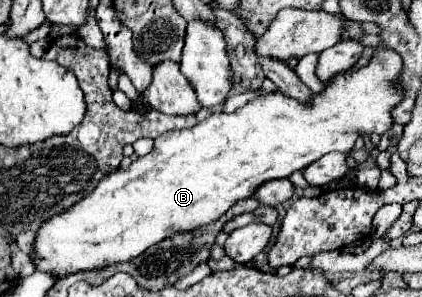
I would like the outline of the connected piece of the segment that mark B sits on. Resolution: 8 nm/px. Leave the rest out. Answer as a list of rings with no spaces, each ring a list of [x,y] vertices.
[[[381,49],[367,67],[343,73],[343,77],[327,85],[323,93],[313,95],[311,105],[299,105],[299,101],[291,101],[277,91],[259,95],[229,115],[213,113],[191,129],[163,133],[159,139],[155,139],[149,155],[135,159],[127,169],[117,169],[105,175],[87,197],[39,227],[31,251],[35,269],[63,279],[73,273],[101,271],[103,267],[115,263],[133,261],[161,239],[183,231],[195,231],[217,221],[237,201],[253,197],[259,185],[273,179],[285,179],[331,151],[353,149],[355,141],[363,133],[385,133],[393,125],[389,113],[401,97],[401,89],[397,89],[399,71],[401,57],[389,49]]]

